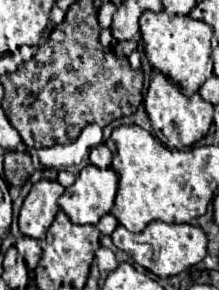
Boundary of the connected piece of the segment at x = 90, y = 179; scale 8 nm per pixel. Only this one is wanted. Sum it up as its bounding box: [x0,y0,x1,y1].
[58,166,118,224]

